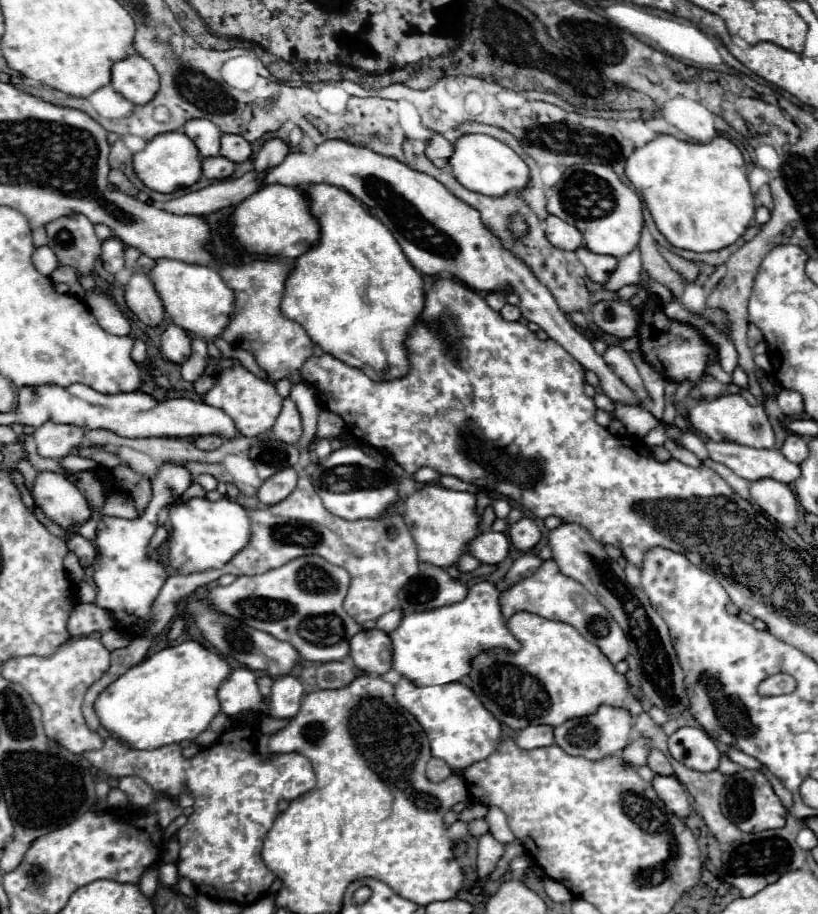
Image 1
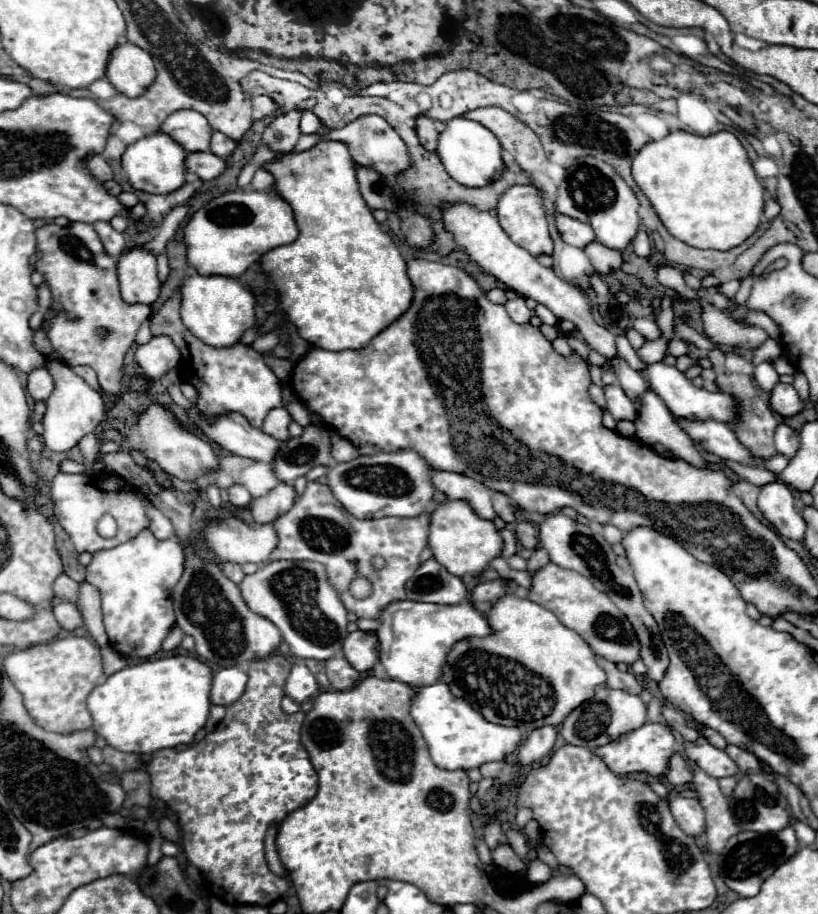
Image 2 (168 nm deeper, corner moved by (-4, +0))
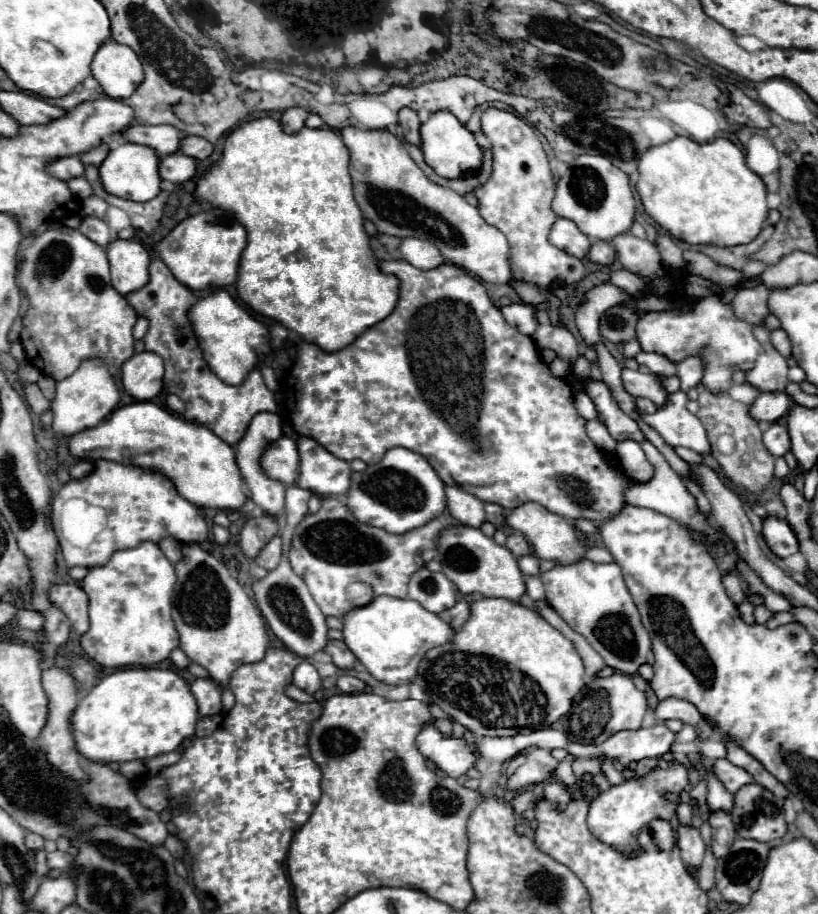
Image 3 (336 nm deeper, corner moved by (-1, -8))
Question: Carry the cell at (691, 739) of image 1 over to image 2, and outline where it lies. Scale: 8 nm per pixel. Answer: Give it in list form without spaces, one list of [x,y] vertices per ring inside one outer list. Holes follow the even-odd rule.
[[[699,737],[695,743],[685,743],[685,755],[713,777],[735,777],[741,773],[737,763],[705,737]]]

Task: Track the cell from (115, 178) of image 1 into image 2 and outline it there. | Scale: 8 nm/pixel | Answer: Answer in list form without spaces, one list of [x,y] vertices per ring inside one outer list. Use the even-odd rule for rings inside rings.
[[[101,155],[87,157],[85,167],[87,167],[89,175],[93,175],[97,181],[109,181],[109,179],[113,179],[113,171],[111,171],[111,167],[107,165],[107,161],[103,161]]]

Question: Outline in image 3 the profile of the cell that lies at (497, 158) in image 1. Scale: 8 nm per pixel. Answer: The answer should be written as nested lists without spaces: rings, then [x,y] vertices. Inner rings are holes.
[[[438,111],[432,113],[426,123],[420,127],[422,135],[422,153],[424,161],[440,175],[448,179],[464,177],[464,173],[476,173],[482,167],[484,161],[484,151],[476,143],[476,137],[448,111]]]

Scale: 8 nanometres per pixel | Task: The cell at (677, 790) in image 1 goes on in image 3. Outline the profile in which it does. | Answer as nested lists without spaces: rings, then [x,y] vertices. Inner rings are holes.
[[[678,825],[678,847],[682,851],[682,859],[690,865],[690,867],[700,867],[702,857],[704,857],[704,841],[700,835],[698,827],[692,825]]]

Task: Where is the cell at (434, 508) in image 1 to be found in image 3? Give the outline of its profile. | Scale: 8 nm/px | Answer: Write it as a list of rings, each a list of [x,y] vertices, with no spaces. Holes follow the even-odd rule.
[[[452,525],[440,531],[436,541],[438,561],[442,563],[442,573],[456,583],[462,595],[480,593],[484,597],[504,597],[510,601],[518,601],[520,595],[526,591],[524,575],[518,569],[516,557],[494,539],[486,537],[482,529],[474,529],[468,525]]]

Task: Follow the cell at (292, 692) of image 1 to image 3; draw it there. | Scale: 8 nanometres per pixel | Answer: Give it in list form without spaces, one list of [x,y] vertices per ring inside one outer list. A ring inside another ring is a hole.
[[[302,661],[302,663],[294,669],[292,683],[294,683],[296,687],[300,687],[302,691],[306,691],[308,695],[314,695],[314,693],[320,689],[318,671],[316,671],[308,661]]]

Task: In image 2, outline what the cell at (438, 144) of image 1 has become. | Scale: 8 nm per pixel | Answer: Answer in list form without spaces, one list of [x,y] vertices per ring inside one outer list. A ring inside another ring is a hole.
[[[419,115],[419,117],[415,119],[415,131],[417,131],[419,143],[421,143],[427,151],[435,151],[435,149],[437,149],[439,129],[437,129],[437,123],[435,123],[433,119],[429,119],[427,115]]]

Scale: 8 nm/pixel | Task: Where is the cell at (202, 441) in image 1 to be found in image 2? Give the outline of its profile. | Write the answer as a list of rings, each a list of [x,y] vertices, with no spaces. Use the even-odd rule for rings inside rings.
[[[159,403],[149,405],[143,413],[137,415],[137,427],[133,427],[133,431],[127,437],[123,437],[121,445],[127,449],[139,451],[147,459],[155,461],[165,473],[169,473],[177,479],[183,479],[183,481],[195,481],[209,469],[213,469],[213,471],[219,469],[219,459],[217,459],[217,453],[211,447],[211,443],[205,437],[187,429],[181,421],[177,421],[175,413],[165,411],[165,407]]]

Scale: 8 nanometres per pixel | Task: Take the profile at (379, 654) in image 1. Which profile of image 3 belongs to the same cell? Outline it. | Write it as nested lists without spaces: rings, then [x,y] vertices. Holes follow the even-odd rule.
[[[330,641],[326,645],[326,651],[332,655],[332,661],[340,669],[354,669],[356,657],[354,653],[344,645],[344,641]]]

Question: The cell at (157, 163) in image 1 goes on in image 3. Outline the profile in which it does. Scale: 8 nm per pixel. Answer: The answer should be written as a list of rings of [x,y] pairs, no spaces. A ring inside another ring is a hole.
[[[126,143],[116,149],[112,149],[106,157],[106,161],[100,165],[100,179],[108,193],[116,197],[128,197],[132,201],[150,201],[160,193],[160,171],[158,171],[160,159],[156,157],[156,149],[148,149],[148,145],[136,145]]]

